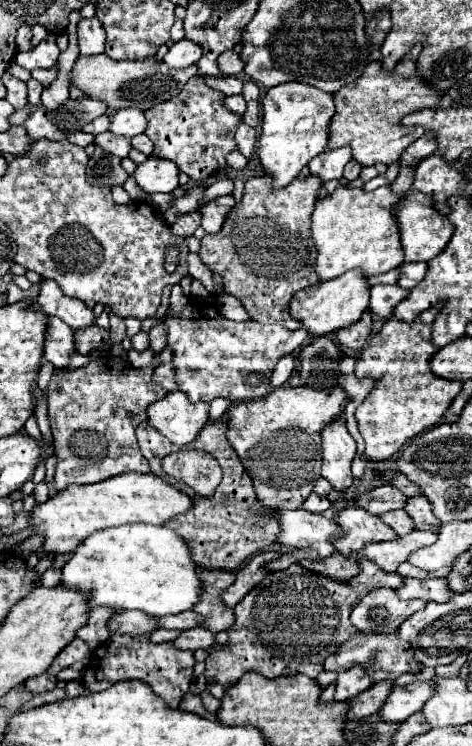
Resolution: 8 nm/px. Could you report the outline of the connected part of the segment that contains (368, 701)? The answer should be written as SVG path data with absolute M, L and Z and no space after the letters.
M383 680L377 682L375 686L371 686L369 690L365 690L365 694L359 694L357 698L347 700L349 702L349 714L347 718L365 718L371 714L377 714L377 710L381 710L381 706L385 704L389 692L395 688L395 680Z

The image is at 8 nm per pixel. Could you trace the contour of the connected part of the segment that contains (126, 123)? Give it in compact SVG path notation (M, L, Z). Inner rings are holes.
M121 108L115 112L109 130L117 136L127 136L133 138L137 134L143 134L147 128L147 120L143 110L133 110L133 108Z

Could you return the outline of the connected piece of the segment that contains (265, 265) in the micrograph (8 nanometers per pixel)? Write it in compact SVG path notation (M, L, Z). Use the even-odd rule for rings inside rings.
M269 174L255 176L245 182L245 194L243 200L235 206L235 210L225 220L225 226L221 228L221 234L205 234L201 240L201 260L211 268L211 272L217 272L225 278L225 290L239 298L249 312L251 320L261 324L279 322L287 326L289 330L301 328L301 324L289 314L289 302L295 292L319 284L319 278L315 274L315 260L317 250L311 238L311 214L313 206L321 194L321 178L309 174L307 178L299 180L295 178L285 188L275 188L273 178Z

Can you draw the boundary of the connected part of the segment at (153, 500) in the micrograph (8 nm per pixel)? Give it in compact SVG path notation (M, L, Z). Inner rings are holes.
M125 472L103 482L85 484L85 486L73 484L67 490L57 492L45 504L37 504L33 508L31 526L35 528L37 534L45 536L43 548L47 554L63 554L63 552L73 552L87 536L95 534L97 530L121 524L133 524L133 522L165 524L173 516L189 510L191 506L193 502L185 492L163 482L153 472L149 474Z

